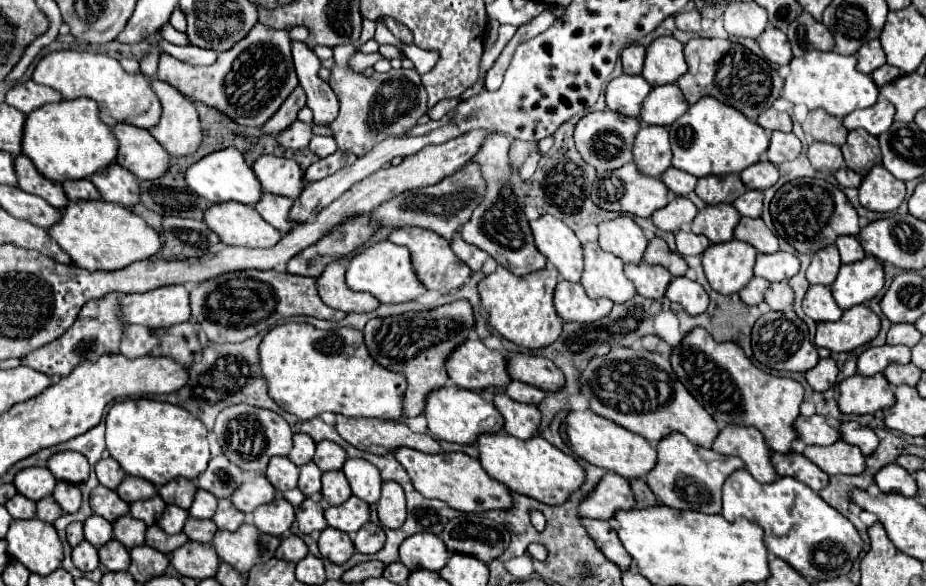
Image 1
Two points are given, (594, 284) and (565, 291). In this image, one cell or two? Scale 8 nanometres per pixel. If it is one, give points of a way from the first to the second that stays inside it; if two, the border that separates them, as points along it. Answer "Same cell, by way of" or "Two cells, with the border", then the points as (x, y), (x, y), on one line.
Two cells, with the border (580, 282), (588, 297), (592, 299), (607, 297), (615, 304)

